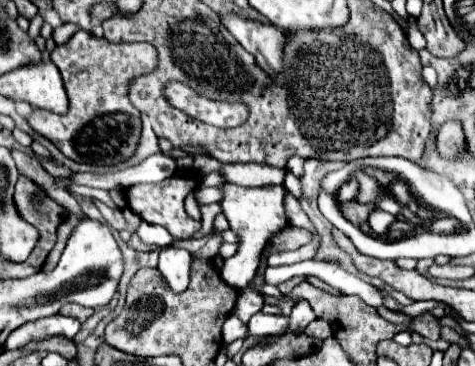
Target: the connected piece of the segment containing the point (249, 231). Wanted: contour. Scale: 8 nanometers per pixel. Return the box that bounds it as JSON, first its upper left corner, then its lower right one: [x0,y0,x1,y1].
[221,183,289,289]

